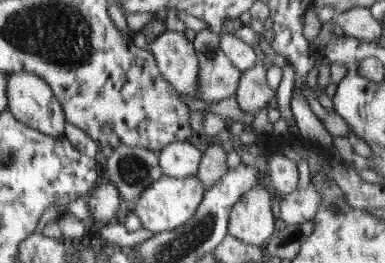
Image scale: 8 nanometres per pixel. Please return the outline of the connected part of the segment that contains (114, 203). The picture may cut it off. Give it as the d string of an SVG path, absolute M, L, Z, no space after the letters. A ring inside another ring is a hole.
M107 179L90 193L88 208L96 222L113 222L121 200L117 186Z

